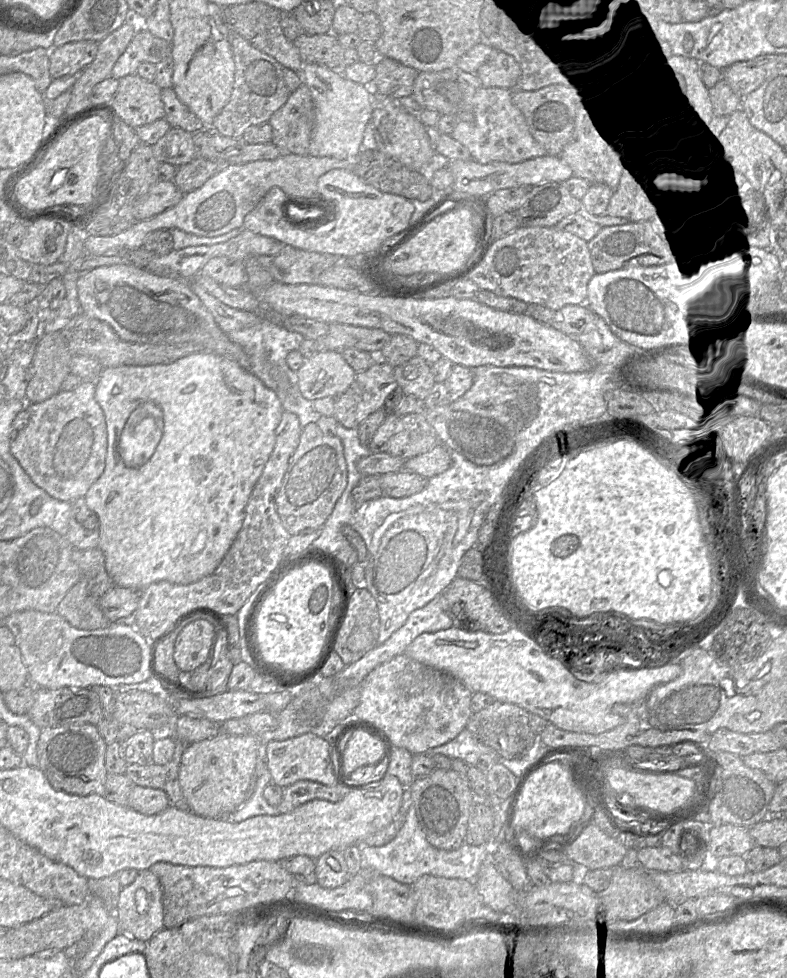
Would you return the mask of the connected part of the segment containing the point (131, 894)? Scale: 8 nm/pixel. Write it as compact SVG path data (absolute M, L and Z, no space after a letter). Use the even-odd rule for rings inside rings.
M145 870L133 884L124 887L115 908L115 916L120 933L146 943L165 929L164 892L159 878L153 872Z

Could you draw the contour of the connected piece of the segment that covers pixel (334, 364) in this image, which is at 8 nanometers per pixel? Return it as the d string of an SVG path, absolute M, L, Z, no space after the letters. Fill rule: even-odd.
M338 351L317 352L296 371L298 387L310 401L337 398L353 382L356 372Z

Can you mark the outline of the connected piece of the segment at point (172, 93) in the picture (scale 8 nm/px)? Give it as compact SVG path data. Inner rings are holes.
M174 88L163 89L162 101L165 119L171 127L181 128L188 132L196 132L205 128L203 122L181 100Z

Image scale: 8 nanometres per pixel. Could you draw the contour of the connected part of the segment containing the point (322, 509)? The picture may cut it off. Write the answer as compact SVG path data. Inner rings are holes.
M316 423L302 429L299 444L289 459L288 467L275 497L277 513L290 535L317 531L331 515L347 485L344 447L337 436L324 435Z

